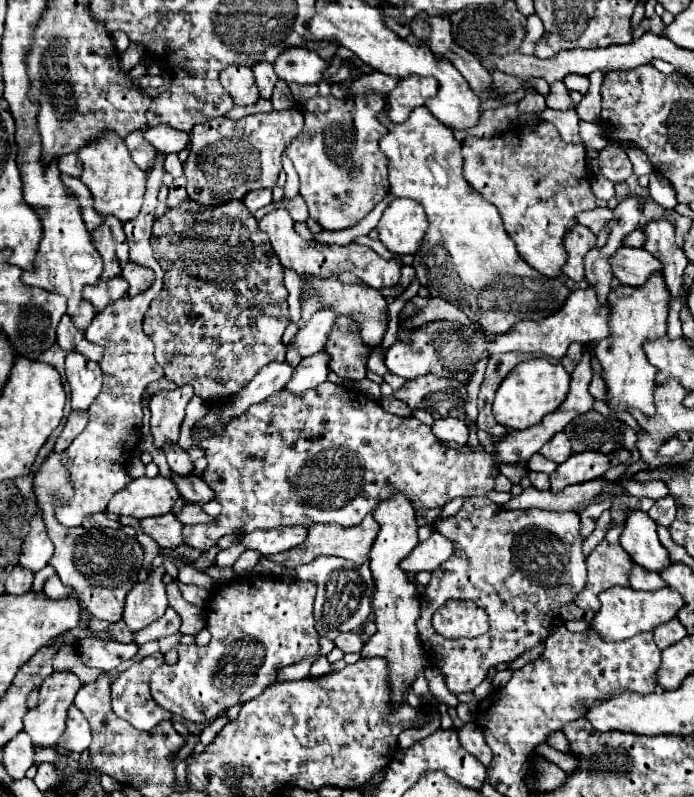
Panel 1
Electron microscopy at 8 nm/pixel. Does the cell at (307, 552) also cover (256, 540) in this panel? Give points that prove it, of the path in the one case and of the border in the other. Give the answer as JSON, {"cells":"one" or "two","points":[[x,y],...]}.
{"cells":"two","points":[[275,554],[286,552],[295,549],[297,546],[300,546],[304,542],[304,539],[306,538],[308,529]]}

